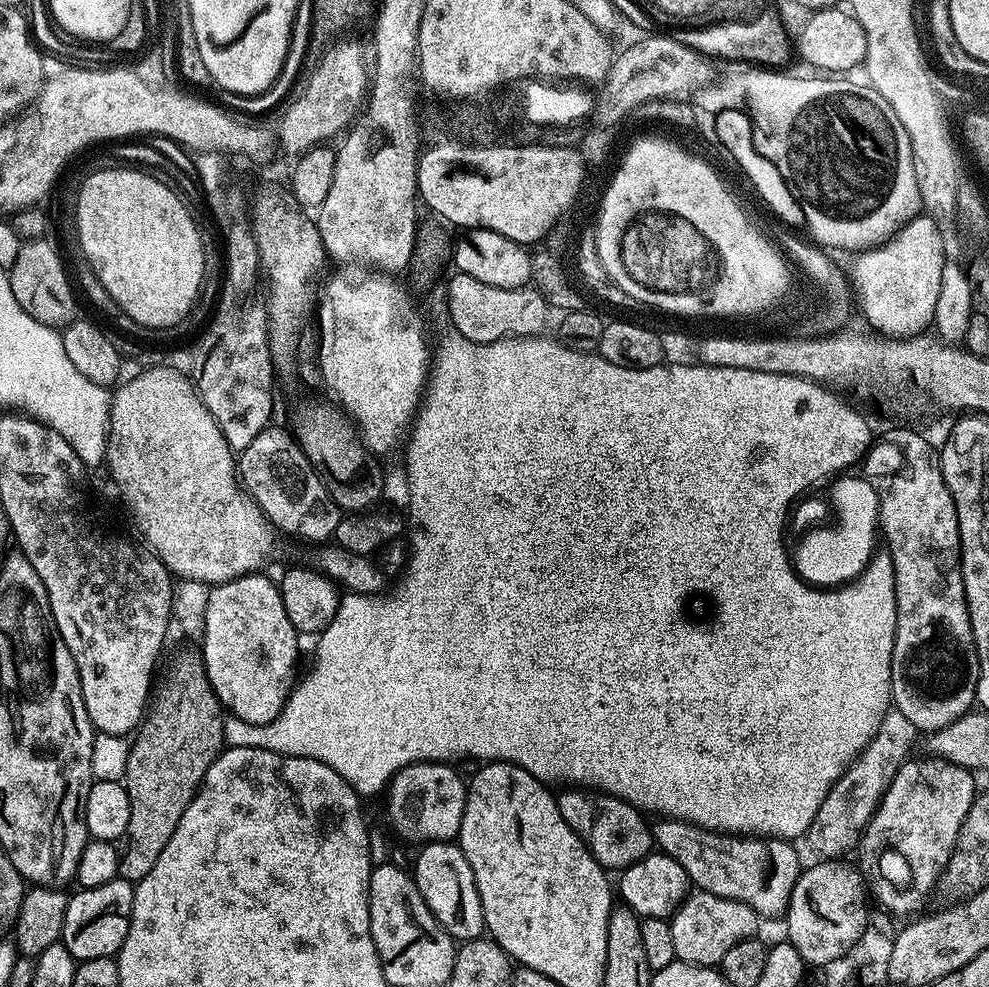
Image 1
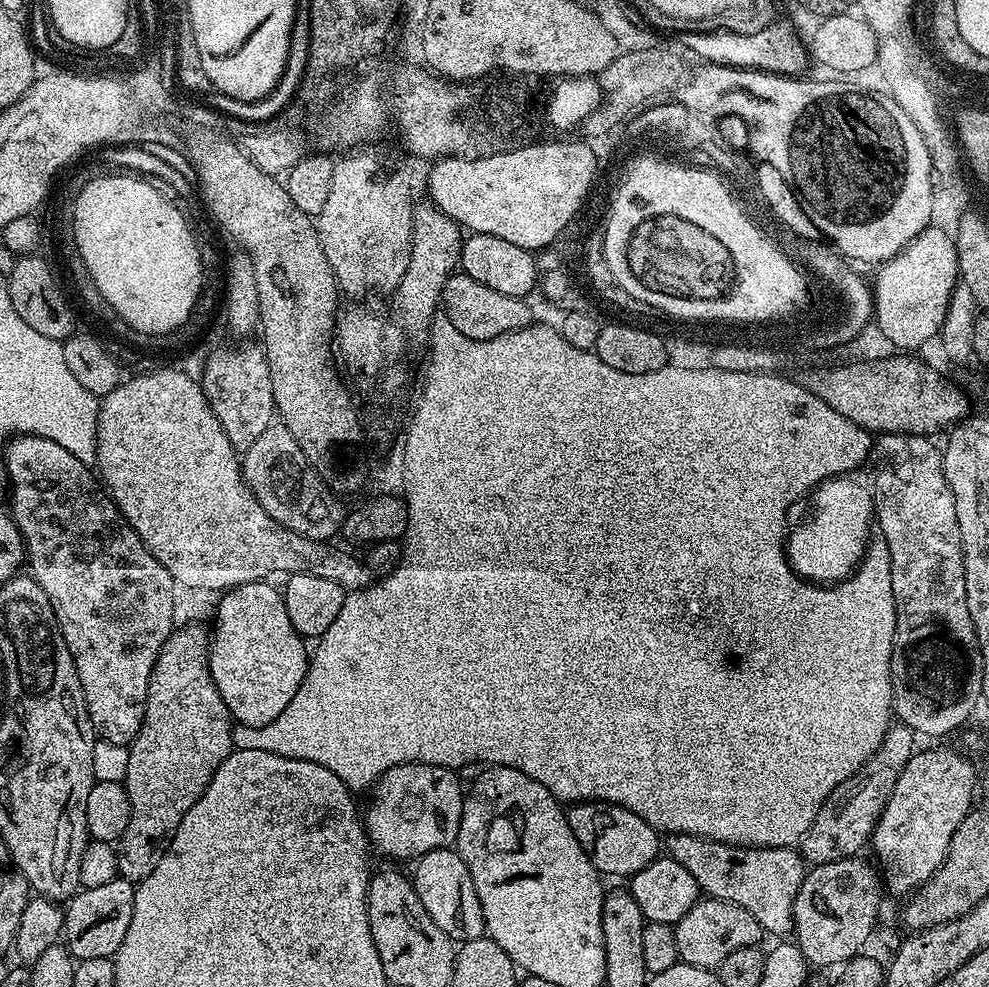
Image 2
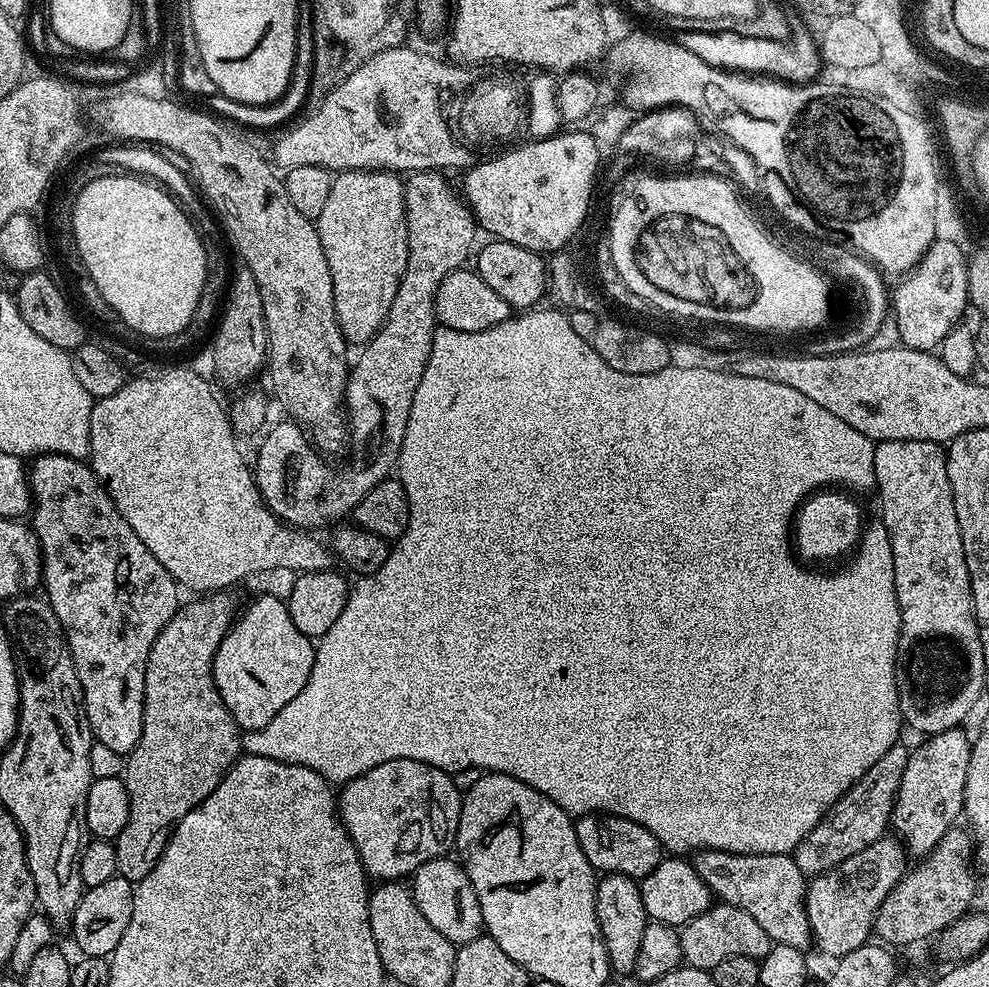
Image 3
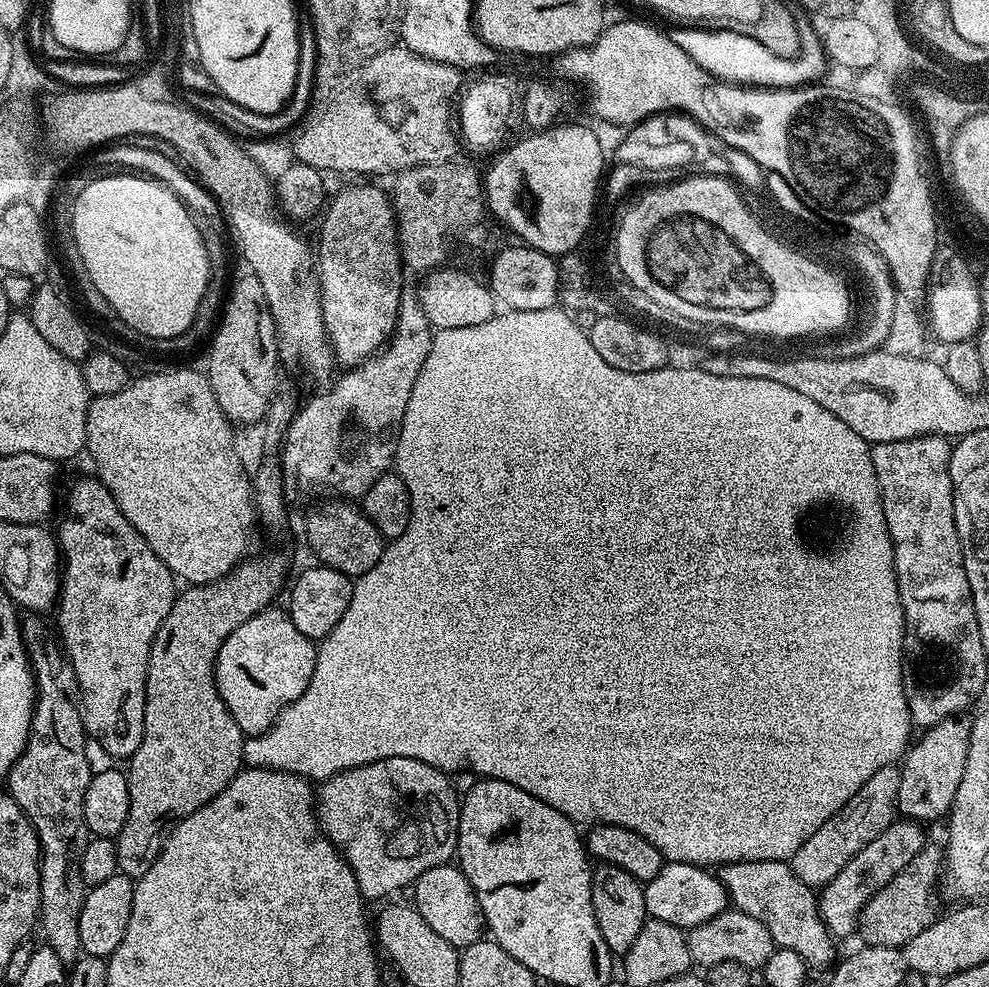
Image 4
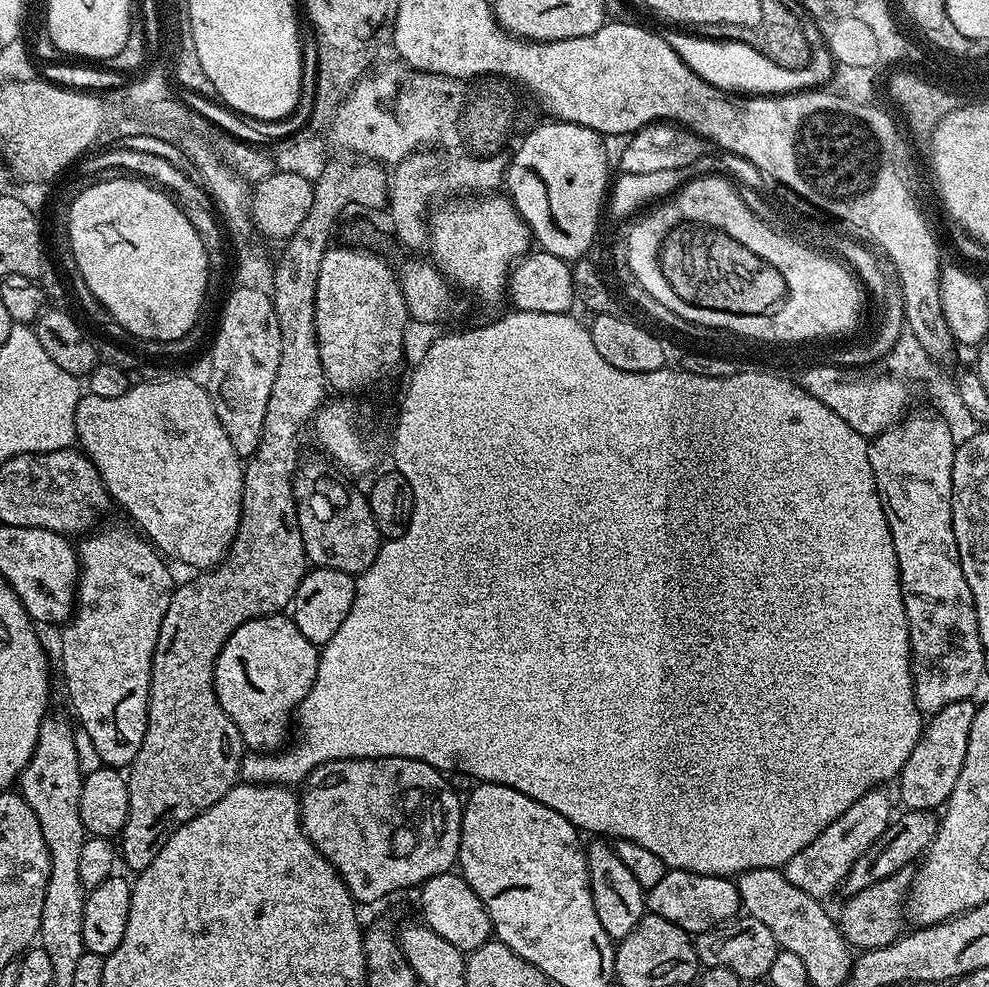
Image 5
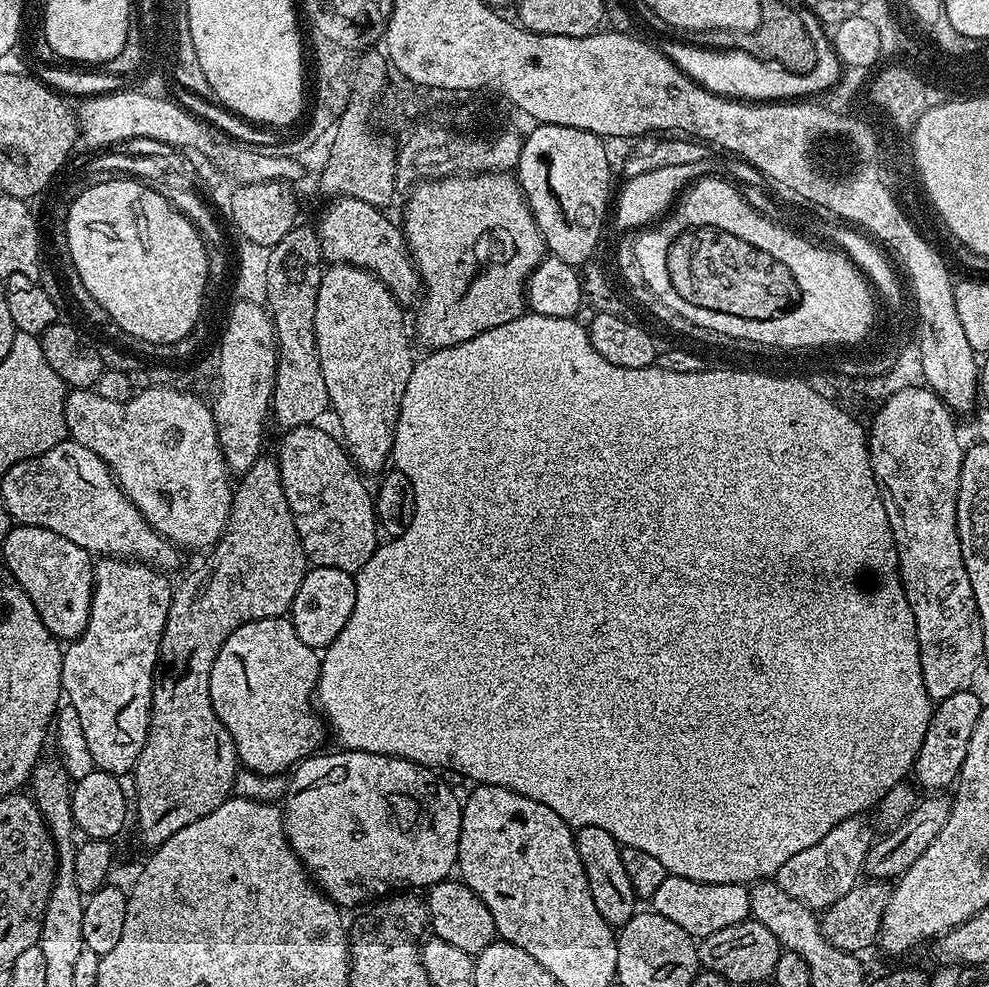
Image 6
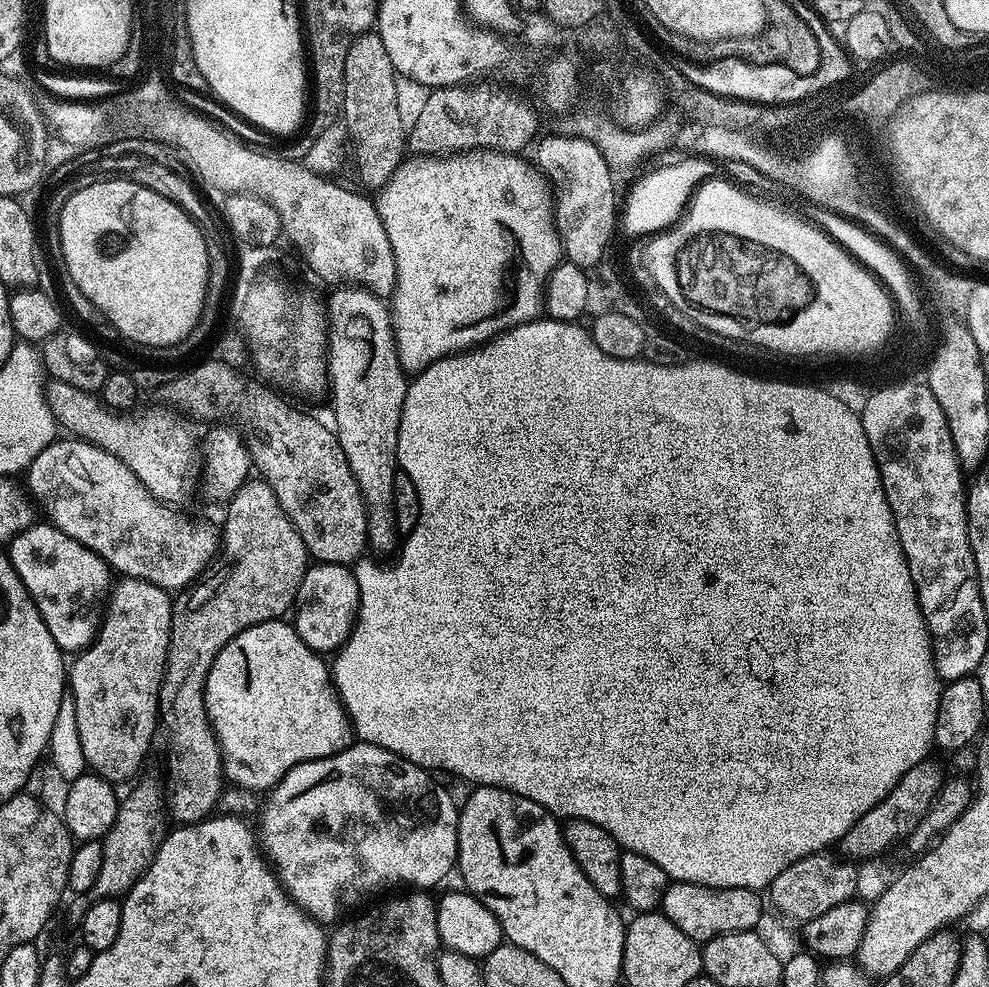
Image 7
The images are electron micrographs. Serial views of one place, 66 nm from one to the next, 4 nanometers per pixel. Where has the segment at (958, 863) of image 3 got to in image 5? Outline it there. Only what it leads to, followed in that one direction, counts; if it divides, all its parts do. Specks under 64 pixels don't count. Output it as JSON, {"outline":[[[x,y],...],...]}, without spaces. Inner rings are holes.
{"outline":[[[911,867],[903,868],[890,874],[890,878],[882,878],[882,882],[874,882],[874,886],[866,886],[866,890],[853,892],[847,897],[840,916],[838,912],[838,923],[840,933],[853,949],[881,948],[900,939],[900,927],[906,924],[906,901],[908,891],[912,889],[913,875]]]}

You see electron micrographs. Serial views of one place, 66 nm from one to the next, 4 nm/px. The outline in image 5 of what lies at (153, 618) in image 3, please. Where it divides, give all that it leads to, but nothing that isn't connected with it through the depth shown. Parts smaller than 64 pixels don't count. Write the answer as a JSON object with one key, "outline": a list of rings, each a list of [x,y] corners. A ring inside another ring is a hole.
{"outline":[[[97,527],[89,531],[78,544],[78,559],[80,562],[80,578],[76,586],[76,606],[71,620],[63,625],[60,640],[64,645],[60,648],[60,660],[64,663],[64,684],[68,687],[68,696],[72,699],[72,708],[76,711],[75,719],[80,719],[79,727],[90,734],[90,742],[94,742],[94,750],[98,750],[101,765],[123,769],[131,765],[133,758],[142,746],[144,736],[148,732],[148,691],[152,681],[152,659],[158,642],[158,630],[162,630],[162,618],[166,618],[166,606],[170,606],[174,583],[172,572],[167,568],[165,557],[139,531],[128,528]]]}

